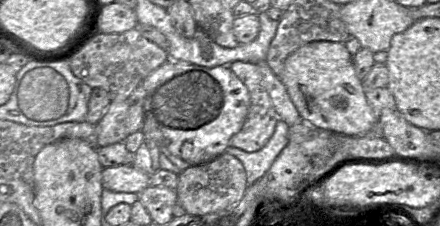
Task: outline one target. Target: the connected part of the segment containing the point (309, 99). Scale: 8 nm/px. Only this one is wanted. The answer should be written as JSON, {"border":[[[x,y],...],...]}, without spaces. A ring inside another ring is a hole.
{"border":[[[313,41],[301,46],[286,58],[282,83],[301,118],[309,125],[346,136],[364,136],[376,126],[378,112],[366,99],[362,80],[356,75],[353,56],[344,43]]]}

